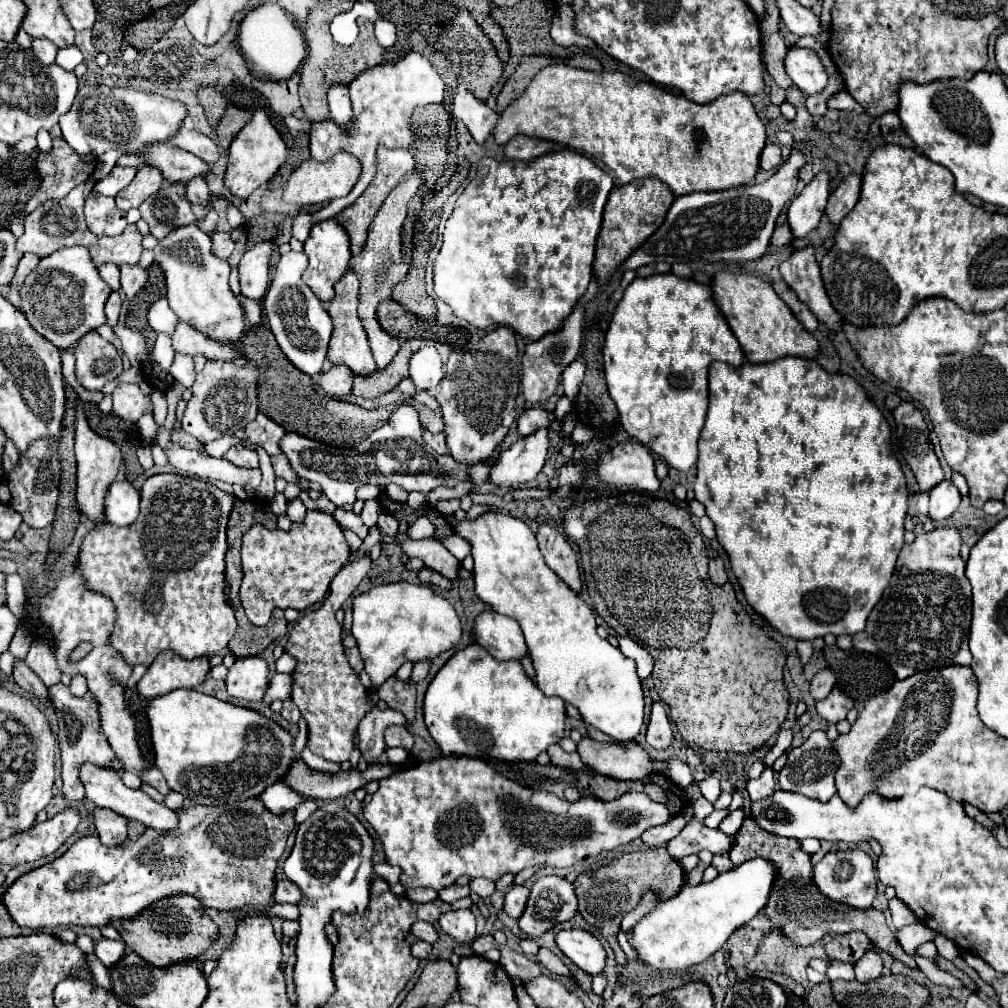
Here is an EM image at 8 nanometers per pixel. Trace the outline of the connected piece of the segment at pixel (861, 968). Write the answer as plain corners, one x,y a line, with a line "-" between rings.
868,949
862,959
854,965
856,971
856,979
866,983
866,981
874,981
880,973
882,973
882,959
878,957
878,953
874,949

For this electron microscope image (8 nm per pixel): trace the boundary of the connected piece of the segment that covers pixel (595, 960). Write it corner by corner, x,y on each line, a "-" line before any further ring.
560,929
556,933
558,949
584,973
598,975
604,969
606,953
600,941
582,929

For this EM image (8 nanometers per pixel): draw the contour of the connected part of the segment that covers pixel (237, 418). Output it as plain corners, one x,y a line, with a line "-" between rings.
206,361
192,385
192,399
186,405
182,427
200,443
214,441
222,435
234,435
258,415
258,369
248,363

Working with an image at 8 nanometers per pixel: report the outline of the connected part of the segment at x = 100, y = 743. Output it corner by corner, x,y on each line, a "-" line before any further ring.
58,683
48,687
52,705
56,709
58,717
58,741
60,741
60,753
62,753
62,793
70,801
78,801
84,797
84,789
78,777
80,765
82,763
100,763
100,767
108,767
108,763
114,759
114,751
110,749
106,735
100,729
100,715
98,715
98,701
96,697
88,691
84,697
72,695
70,687

